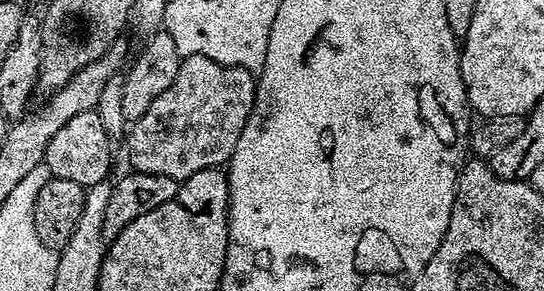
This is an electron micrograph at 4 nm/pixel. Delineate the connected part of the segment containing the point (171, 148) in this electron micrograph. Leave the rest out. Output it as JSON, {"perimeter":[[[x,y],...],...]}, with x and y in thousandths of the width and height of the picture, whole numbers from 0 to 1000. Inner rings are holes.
{"perimeter":[[[377,192],[336,196],[331,213],[331,237],[327,241],[327,268],[320,268],[320,282],[311,302],[298,309],[298,323],[290,323],[290,337],[283,337],[281,357],[276,361],[276,378],[268,378],[268,392],[261,392],[261,405],[241,416],[239,436],[233,443],[233,454],[237,450],[235,550],[243,560],[241,574],[254,591],[311,605],[325,619],[325,625],[336,625],[347,619],[357,598],[364,598],[364,584],[404,577],[406,570],[417,567],[421,543],[430,529],[430,502],[438,488],[438,474],[445,460],[445,447],[460,405],[463,368],[471,361],[471,282],[472,265],[452,234],[419,234],[417,223],[403,220]]]}

